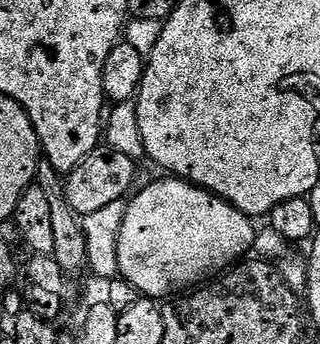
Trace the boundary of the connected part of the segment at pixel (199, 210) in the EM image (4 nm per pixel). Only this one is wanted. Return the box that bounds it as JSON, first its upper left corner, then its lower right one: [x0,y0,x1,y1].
[118,180,258,299]

